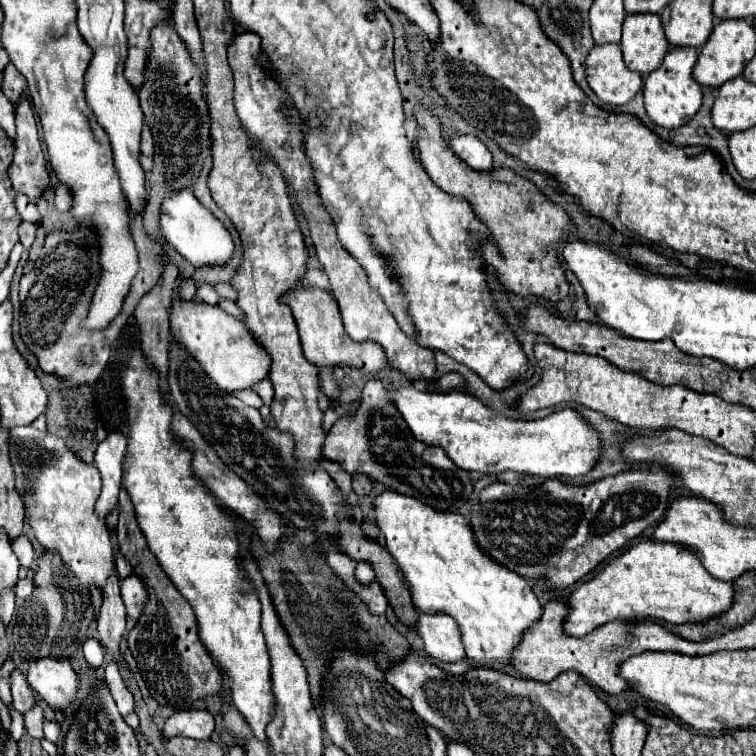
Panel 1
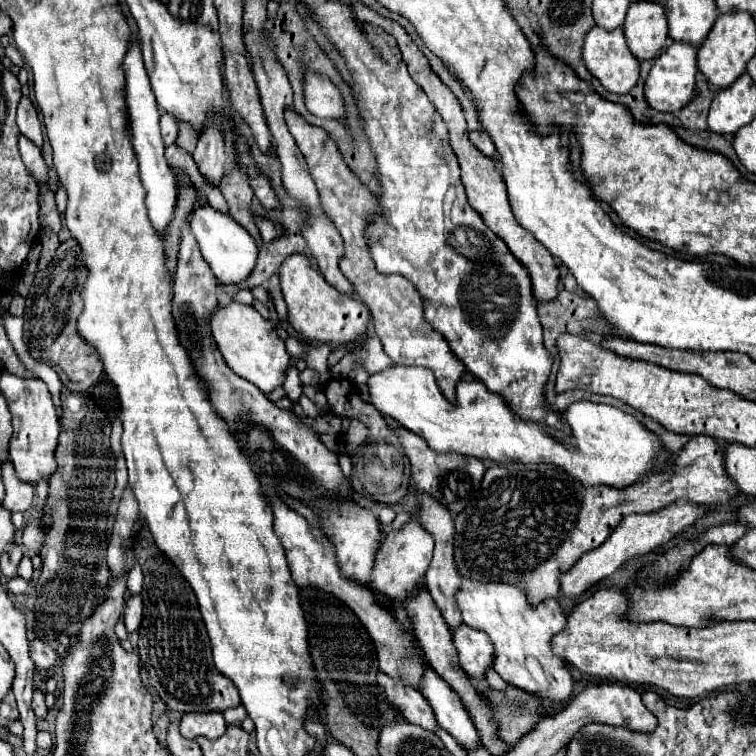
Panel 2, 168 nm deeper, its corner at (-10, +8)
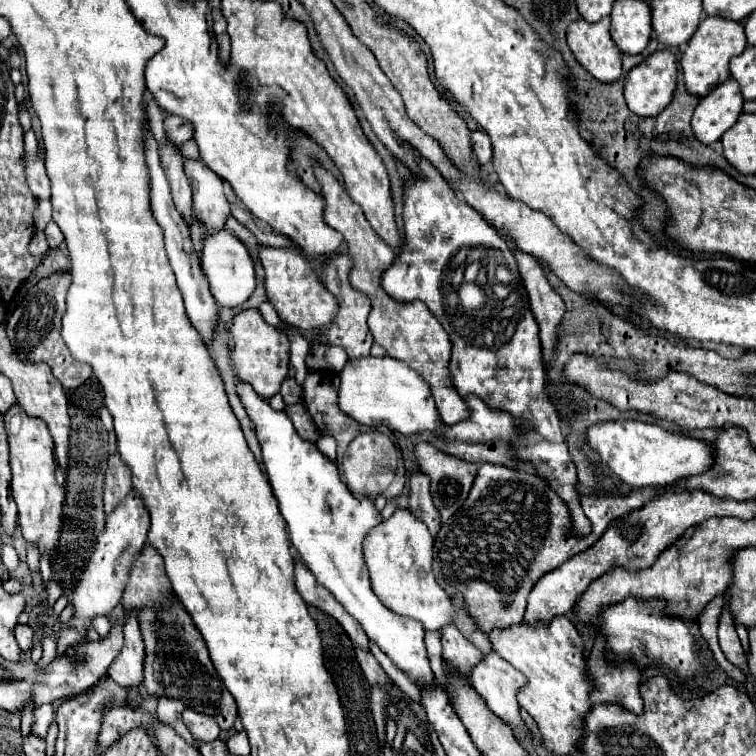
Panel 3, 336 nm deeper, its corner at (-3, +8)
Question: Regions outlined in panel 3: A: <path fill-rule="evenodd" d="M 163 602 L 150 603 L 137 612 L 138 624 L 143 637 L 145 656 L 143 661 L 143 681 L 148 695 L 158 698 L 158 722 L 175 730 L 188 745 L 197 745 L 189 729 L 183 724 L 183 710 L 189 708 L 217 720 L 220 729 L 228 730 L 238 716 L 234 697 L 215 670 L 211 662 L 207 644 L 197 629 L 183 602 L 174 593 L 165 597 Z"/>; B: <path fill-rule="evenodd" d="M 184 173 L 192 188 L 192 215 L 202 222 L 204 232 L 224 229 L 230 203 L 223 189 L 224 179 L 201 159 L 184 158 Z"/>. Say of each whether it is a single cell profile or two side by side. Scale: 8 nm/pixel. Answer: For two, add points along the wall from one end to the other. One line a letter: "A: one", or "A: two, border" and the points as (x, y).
A: two, border (158, 698), (160, 696), (167, 696), (171, 699), (180, 700), (185, 708)
B: one

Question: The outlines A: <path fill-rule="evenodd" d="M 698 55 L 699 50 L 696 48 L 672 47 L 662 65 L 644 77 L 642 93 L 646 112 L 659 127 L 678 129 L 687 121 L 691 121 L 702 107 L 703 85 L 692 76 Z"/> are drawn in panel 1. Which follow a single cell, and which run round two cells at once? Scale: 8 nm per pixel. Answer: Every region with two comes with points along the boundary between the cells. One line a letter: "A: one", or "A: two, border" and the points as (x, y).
A: one

